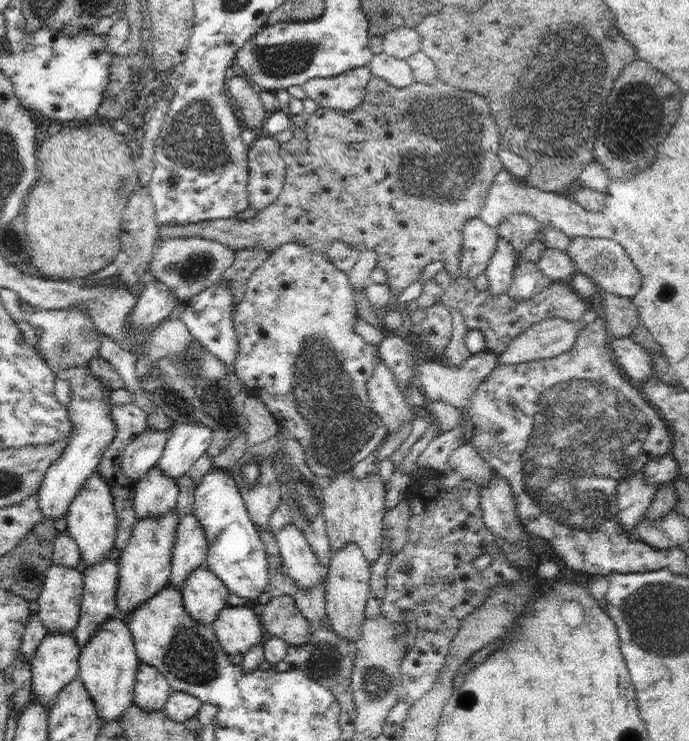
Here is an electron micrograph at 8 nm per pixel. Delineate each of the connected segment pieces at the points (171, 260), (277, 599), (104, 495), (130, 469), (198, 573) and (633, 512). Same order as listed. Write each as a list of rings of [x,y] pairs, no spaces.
[[[198,236],[162,238],[150,260],[149,270],[158,281],[168,285],[178,300],[185,300],[218,283],[220,276],[223,276],[226,269],[232,266],[235,256],[234,249],[216,240]]]
[[[290,594],[272,596],[260,616],[261,626],[272,636],[286,639],[289,646],[301,645],[312,639],[313,626]]]
[[[98,470],[86,479],[80,493],[72,499],[65,519],[68,524],[67,532],[74,538],[80,551],[81,568],[98,563],[115,547],[118,527],[118,517],[113,503],[112,491],[108,481]]]
[[[146,428],[136,439],[126,446],[122,458],[123,472],[134,484],[142,479],[142,475],[154,468],[163,456],[169,432]]]
[[[206,564],[196,567],[188,575],[181,591],[188,614],[206,626],[212,626],[216,615],[227,606],[226,600],[230,596],[230,589]]]
[[[642,470],[636,471],[628,480],[618,485],[616,500],[618,521],[628,533],[646,515],[657,492],[657,485],[644,481]]]

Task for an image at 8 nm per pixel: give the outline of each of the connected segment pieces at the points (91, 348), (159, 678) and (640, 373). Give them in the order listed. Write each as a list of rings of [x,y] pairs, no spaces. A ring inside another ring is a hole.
[[[82,308],[32,309],[26,316],[38,332],[37,352],[54,371],[54,376],[61,376],[68,367],[88,365],[90,359],[99,354],[100,337],[103,334]]]
[[[140,662],[134,687],[134,700],[145,711],[160,711],[172,691],[166,679],[155,666]]]
[[[624,336],[624,338],[612,337],[611,344],[618,368],[637,386],[641,386],[646,380],[650,380],[650,376],[655,375],[650,351],[628,336]]]

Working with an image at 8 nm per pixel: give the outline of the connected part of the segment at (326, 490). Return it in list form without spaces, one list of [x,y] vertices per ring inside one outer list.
[[[350,471],[328,477],[328,480],[328,485],[322,489],[321,502],[330,550],[337,551],[342,549],[346,543],[354,542],[364,551],[364,557],[370,561],[370,564],[374,564],[387,544],[383,525],[387,510],[384,506],[386,489],[382,478],[379,474],[368,472],[364,478],[358,479]]]

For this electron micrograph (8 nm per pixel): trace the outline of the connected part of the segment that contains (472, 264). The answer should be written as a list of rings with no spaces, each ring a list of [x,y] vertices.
[[[478,216],[464,224],[462,236],[460,273],[462,277],[475,279],[479,274],[486,272],[486,267],[496,252],[499,230],[488,226]]]

